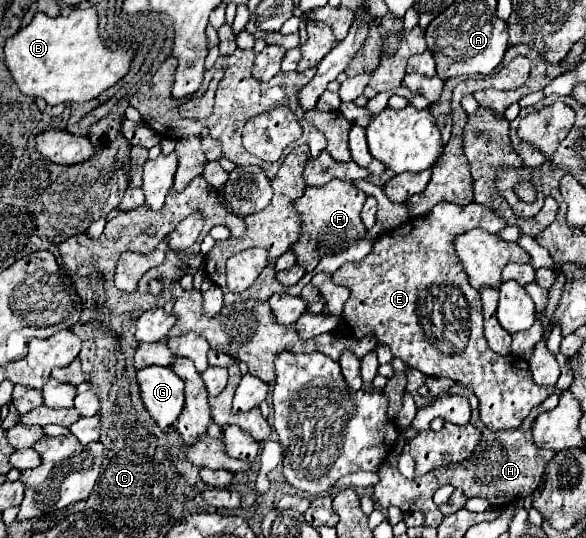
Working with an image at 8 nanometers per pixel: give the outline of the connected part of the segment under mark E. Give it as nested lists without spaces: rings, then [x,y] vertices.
[[[442,202],[430,214],[410,218],[402,226],[378,236],[374,240],[372,252],[360,262],[342,264],[332,274],[332,282],[342,284],[350,290],[350,298],[344,306],[344,316],[346,324],[354,328],[356,338],[362,338],[364,334],[372,332],[376,334],[378,342],[388,344],[392,356],[400,358],[406,366],[416,368],[426,376],[452,378],[454,382],[472,390],[480,400],[480,418],[490,430],[518,428],[534,406],[538,406],[552,392],[560,394],[560,390],[556,386],[542,388],[534,384],[528,370],[528,362],[524,358],[500,356],[490,350],[482,328],[484,318],[480,294],[468,284],[466,272],[452,246],[456,234],[462,234],[478,226],[498,234],[506,226],[506,222],[500,216],[496,216],[490,208],[476,202],[470,202],[468,206]]]

